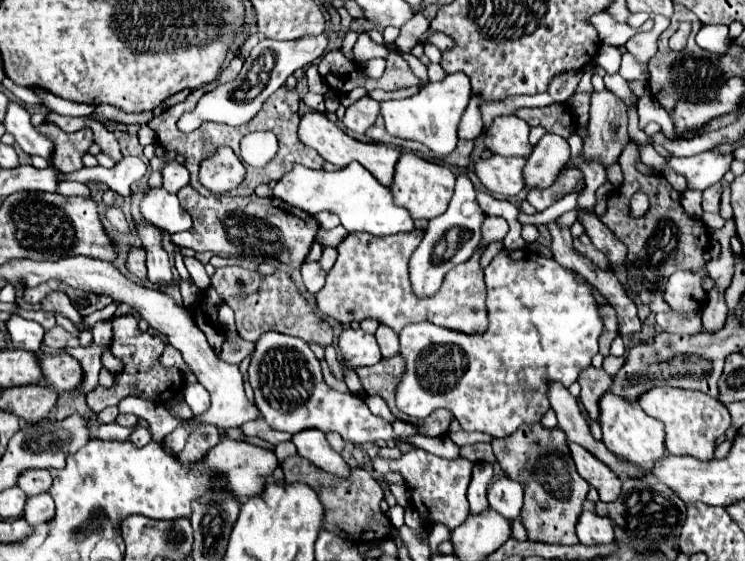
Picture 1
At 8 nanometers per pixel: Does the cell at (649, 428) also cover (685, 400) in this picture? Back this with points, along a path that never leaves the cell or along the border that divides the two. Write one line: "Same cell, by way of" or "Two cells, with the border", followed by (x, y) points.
Two cells, with the border (637, 402), (646, 412), (646, 415), (664, 424), (667, 452)

